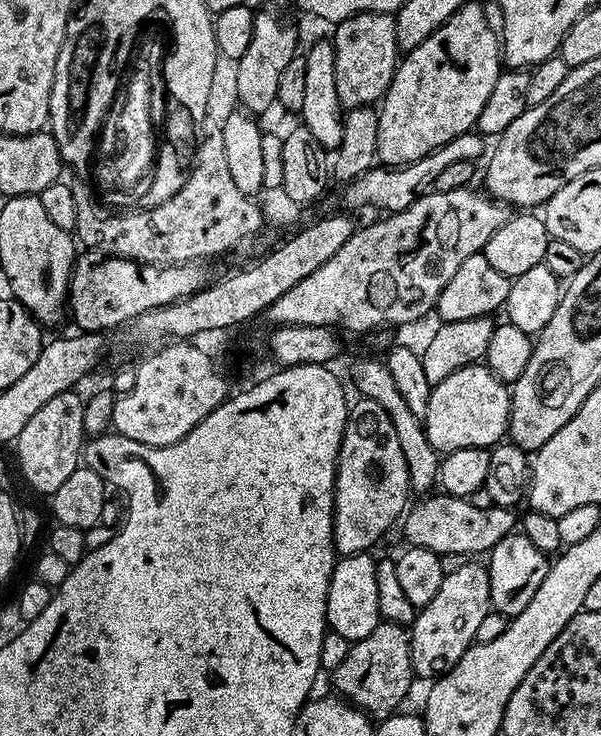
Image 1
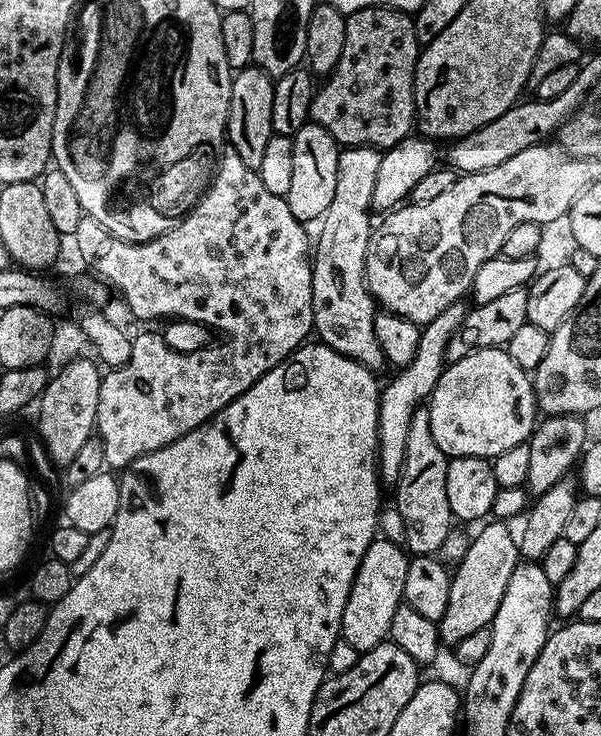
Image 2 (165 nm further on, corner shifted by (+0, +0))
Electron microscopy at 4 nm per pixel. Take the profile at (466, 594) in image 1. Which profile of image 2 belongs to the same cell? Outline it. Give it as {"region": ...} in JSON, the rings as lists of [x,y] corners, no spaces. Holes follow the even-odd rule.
{"region":[[[504,522],[491,523],[485,523],[485,528],[472,536],[466,558],[462,558],[452,572],[450,602],[446,602],[446,614],[442,614],[438,622],[440,639],[445,645],[454,646],[462,642],[462,638],[474,634],[474,630],[491,625],[494,614],[498,614],[498,602],[502,602],[502,594],[506,594],[506,582],[510,582],[510,574],[514,574],[516,565],[521,563],[518,540],[514,532],[512,536],[507,528],[509,525]]]}

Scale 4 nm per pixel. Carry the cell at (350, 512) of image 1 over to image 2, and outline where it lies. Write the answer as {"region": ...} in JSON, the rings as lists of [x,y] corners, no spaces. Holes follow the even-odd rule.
{"region":[[[461,302],[446,306],[438,318],[423,325],[420,330],[420,345],[412,361],[403,365],[400,372],[389,384],[385,383],[380,389],[380,451],[378,453],[378,467],[380,478],[385,485],[395,485],[404,465],[406,454],[406,433],[410,430],[410,418],[414,418],[414,410],[421,407],[431,397],[434,386],[438,386],[438,378],[444,373],[448,343],[453,334],[462,326],[464,316],[467,315],[469,305]]]}

